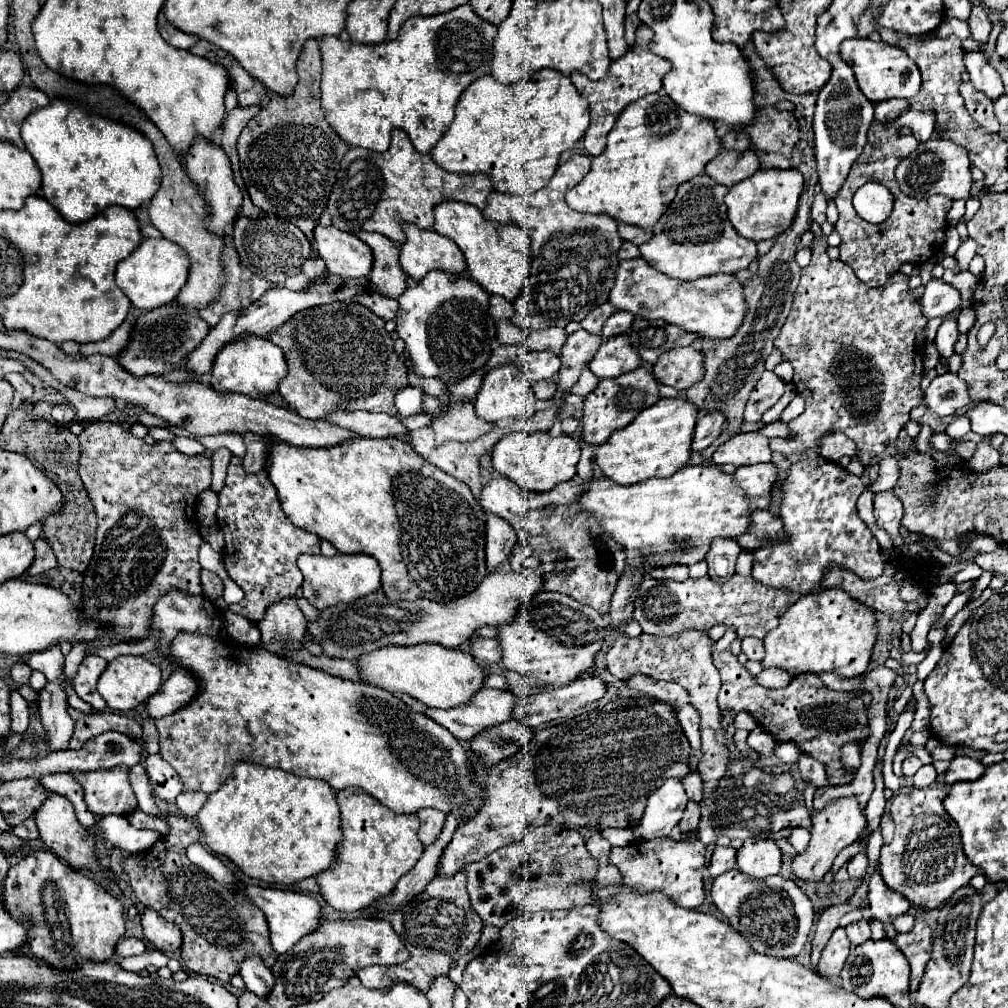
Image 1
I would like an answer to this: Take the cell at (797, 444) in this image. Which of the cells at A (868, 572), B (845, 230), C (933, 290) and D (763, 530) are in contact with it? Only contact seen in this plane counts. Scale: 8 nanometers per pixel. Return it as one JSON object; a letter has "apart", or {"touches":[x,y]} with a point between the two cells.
{"A":{"touches":[806,458]},"B":{"touches":[862,280]},"C":{"touches":[920,305]},"D":"apart"}

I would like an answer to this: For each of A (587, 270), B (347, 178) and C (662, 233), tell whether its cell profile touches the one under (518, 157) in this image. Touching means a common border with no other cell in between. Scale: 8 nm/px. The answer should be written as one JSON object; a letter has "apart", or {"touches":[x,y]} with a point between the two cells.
{"A":{"touches":[530,192]},"B":{"touches":[462,172]},"C":"apart"}

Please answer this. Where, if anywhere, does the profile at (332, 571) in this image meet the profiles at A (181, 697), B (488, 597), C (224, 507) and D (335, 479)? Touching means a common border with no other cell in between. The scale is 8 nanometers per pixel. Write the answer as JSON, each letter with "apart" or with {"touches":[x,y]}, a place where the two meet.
{"A":"apart","B":{"touches":[350,601]},"C":{"touches":[299,567]},"D":{"touches":[371,556]}}

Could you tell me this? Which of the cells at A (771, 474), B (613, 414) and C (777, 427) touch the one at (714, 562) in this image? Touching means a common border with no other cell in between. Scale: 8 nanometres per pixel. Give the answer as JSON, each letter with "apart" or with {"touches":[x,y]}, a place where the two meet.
{"A":"apart","B":"apart","C":"apart"}

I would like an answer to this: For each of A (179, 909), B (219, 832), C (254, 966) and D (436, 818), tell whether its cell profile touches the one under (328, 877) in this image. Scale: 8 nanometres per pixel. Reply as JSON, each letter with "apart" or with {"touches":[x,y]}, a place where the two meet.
{"A":"apart","B":{"touches":[341,834]},"C":"apart","D":{"touches":[417,830]}}

